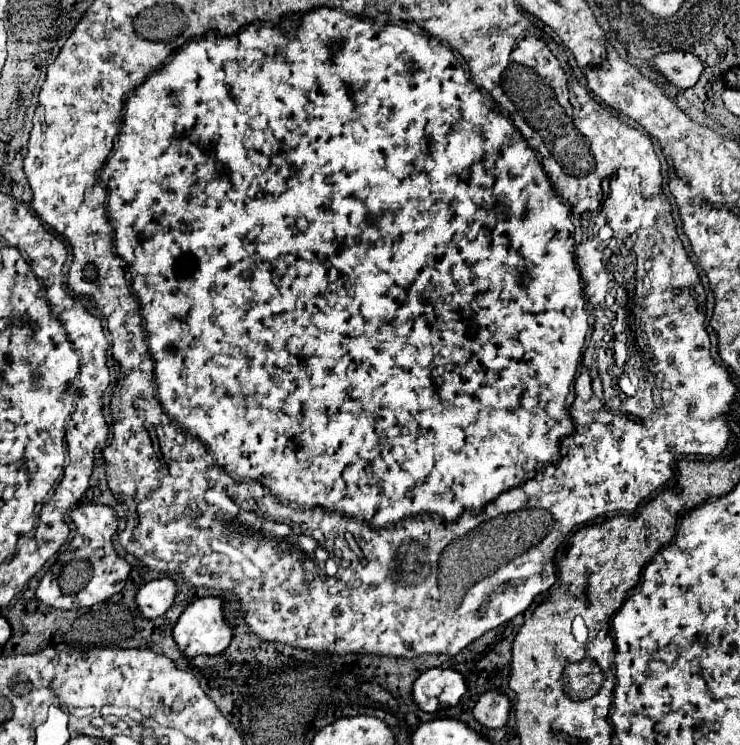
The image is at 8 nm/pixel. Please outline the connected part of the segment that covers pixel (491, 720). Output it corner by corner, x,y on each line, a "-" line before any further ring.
488,691
478,699
472,713
482,727
502,729
508,721
508,711
510,711
510,701
496,691

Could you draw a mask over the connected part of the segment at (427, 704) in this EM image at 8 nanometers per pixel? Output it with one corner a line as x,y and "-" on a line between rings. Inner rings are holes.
428,669
412,685
414,703
426,713
454,707
464,693
464,677
452,669

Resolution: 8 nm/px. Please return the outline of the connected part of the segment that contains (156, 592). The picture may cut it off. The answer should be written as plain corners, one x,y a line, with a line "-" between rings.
172,579
150,581
136,593
136,607
144,619
156,619
166,613
176,597
176,585

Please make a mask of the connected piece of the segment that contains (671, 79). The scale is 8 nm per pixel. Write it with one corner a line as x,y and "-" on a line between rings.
684,51
660,53
652,59
652,67
658,73
662,73
668,79
668,83
676,85
680,91
690,89
698,81
704,69
704,65
696,55
684,53

